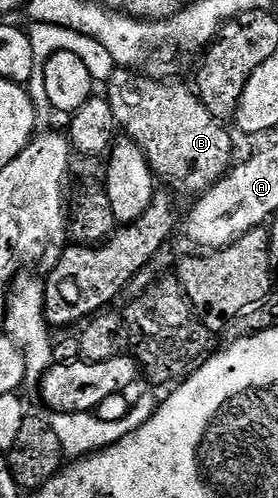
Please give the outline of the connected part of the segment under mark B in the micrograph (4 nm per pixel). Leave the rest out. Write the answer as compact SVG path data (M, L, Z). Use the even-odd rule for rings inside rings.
M118 66L104 84L104 95L112 106L112 114L116 114L119 129L144 150L155 177L162 179L163 176L176 191L207 192L230 171L235 159L234 140L226 133L227 125L208 114L204 102L191 85L189 88L186 84L177 84L174 78L159 78L153 74L141 76L133 67Z

